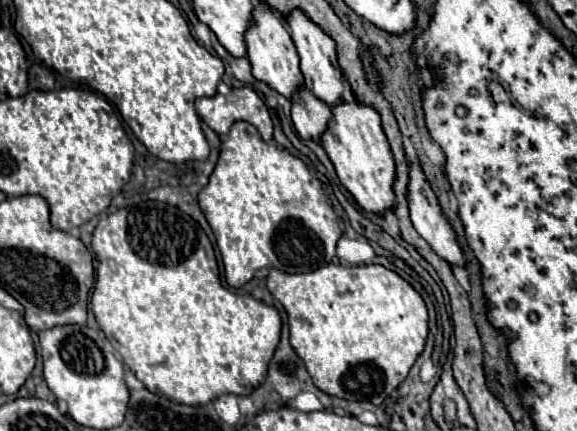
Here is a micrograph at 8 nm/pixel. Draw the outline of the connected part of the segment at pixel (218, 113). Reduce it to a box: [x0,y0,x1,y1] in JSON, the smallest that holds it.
[196,86,272,140]

